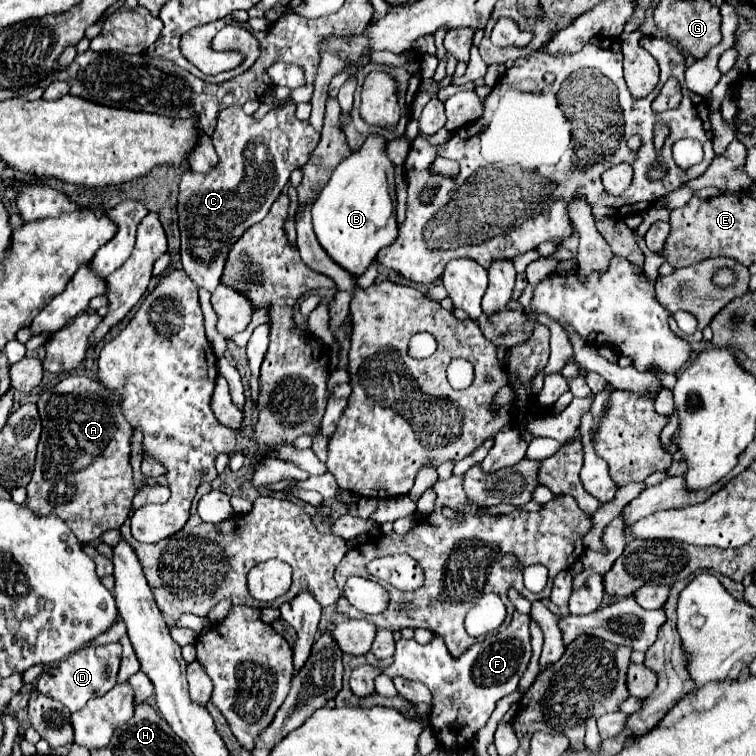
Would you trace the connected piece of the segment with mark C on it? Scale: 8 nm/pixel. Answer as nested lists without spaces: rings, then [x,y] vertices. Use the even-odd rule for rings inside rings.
[[[295,104],[267,112],[261,120],[247,116],[243,108],[231,106],[219,112],[213,146],[219,162],[207,174],[185,170],[179,184],[177,212],[181,230],[181,264],[187,276],[201,288],[213,292],[219,286],[225,258],[237,238],[261,222],[295,168],[311,158],[321,134],[295,118]]]

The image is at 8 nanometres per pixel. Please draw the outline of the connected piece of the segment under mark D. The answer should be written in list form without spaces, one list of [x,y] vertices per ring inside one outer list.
[[[121,644],[87,646],[87,648],[81,648],[79,652],[73,652],[63,662],[45,668],[43,674],[39,676],[35,688],[43,696],[51,696],[53,700],[59,700],[65,708],[75,712],[75,710],[83,708],[91,698],[103,696],[117,684],[119,662],[121,662]]]

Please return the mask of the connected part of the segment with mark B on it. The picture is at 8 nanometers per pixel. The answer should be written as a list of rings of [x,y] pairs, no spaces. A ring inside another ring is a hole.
[[[371,136],[365,140],[359,152],[347,156],[331,174],[329,184],[321,190],[319,198],[311,206],[313,232],[321,244],[321,248],[335,260],[341,268],[345,268],[351,276],[361,276],[369,264],[377,258],[379,250],[391,246],[397,238],[397,208],[395,208],[395,180],[393,180],[393,164],[385,154],[385,140],[381,136]]]

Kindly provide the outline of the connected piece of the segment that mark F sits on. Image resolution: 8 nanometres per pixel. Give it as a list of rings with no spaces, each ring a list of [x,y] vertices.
[[[515,612],[511,624],[495,634],[485,636],[481,642],[473,644],[463,652],[457,660],[449,654],[447,646],[439,636],[435,636],[433,642],[421,646],[415,640],[401,638],[397,642],[395,650],[395,662],[387,668],[363,664],[357,666],[349,676],[351,692],[359,698],[367,698],[375,692],[375,678],[379,674],[393,678],[405,678],[405,680],[417,680],[425,684],[433,694],[433,706],[431,706],[431,726],[435,736],[445,748],[463,750],[473,744],[473,736],[479,728],[487,724],[487,718],[495,710],[495,704],[517,690],[517,684],[527,670],[527,664],[531,660],[531,644],[527,636],[527,620],[525,614]]]

